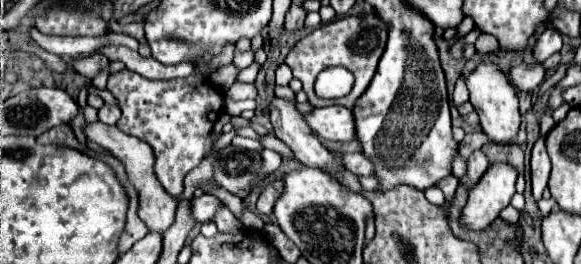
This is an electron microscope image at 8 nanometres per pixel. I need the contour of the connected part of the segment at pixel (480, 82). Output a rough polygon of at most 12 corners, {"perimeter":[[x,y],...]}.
{"perimeter":[[491,62],[465,78],[481,128],[495,144],[515,142],[515,88]]}

